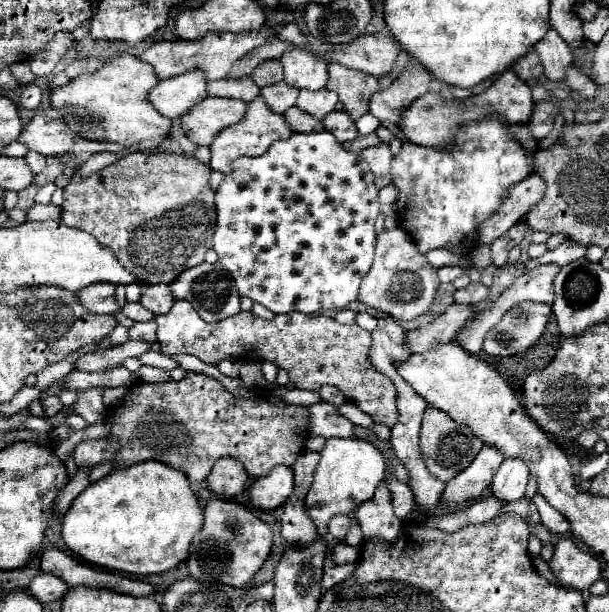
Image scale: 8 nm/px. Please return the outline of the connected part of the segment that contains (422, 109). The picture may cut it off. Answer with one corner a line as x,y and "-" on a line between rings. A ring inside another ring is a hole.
506,69
486,91
482,91
480,95
472,95
464,101
446,101
438,93
426,93
418,97
406,109
402,109
398,131
410,143
424,147
444,147
454,141
454,133
466,121
474,121
486,115
500,115
508,123
528,123
532,109
534,109
534,101
530,87
514,71

